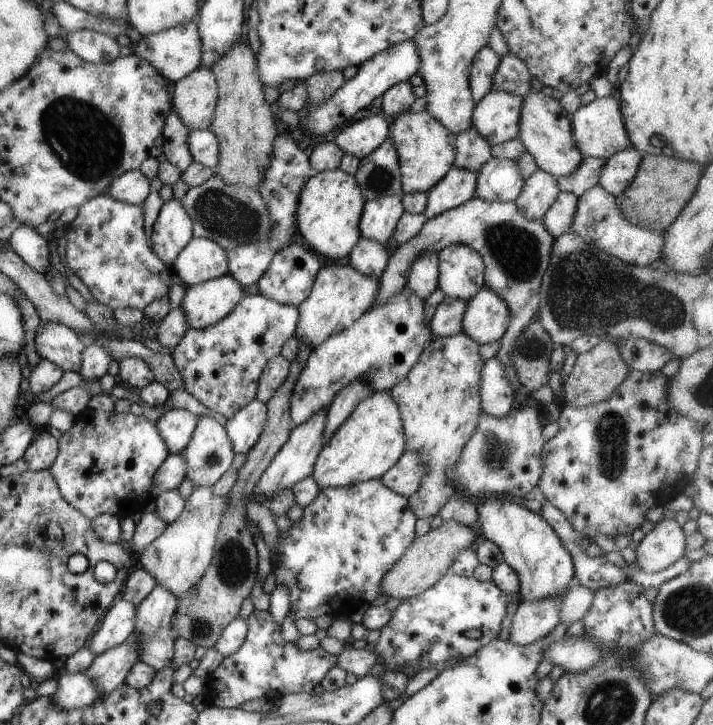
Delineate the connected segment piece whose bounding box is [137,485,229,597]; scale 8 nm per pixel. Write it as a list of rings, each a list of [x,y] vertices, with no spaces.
[[[212,485],[196,487],[178,519],[168,523],[164,533],[138,554],[138,566],[148,570],[155,577],[157,585],[178,597],[192,589],[214,559],[218,534],[228,504],[228,496],[214,494]]]

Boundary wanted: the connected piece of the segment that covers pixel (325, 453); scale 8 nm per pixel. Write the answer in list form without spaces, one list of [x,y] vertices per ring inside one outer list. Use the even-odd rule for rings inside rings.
[[[388,391],[370,392],[369,396],[354,408],[348,419],[334,432],[332,439],[324,444],[312,472],[313,479],[316,479],[320,489],[351,486],[371,479],[380,479],[396,465],[400,456],[407,450],[406,440],[399,404],[393,400]]]

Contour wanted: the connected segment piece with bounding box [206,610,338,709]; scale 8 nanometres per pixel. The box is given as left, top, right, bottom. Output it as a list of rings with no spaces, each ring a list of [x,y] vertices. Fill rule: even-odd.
[[[254,610],[248,616],[247,624],[249,628],[244,644],[231,656],[224,657],[220,666],[212,674],[208,674],[206,688],[208,689],[207,698],[211,706],[237,709],[245,702],[262,697],[271,698],[272,702],[276,702],[277,697],[284,697],[291,693],[313,693],[314,687],[321,683],[332,668],[337,666],[337,656],[329,654],[321,647],[304,652],[304,650],[298,650],[296,644],[286,642],[282,638],[281,626],[274,622],[269,610],[262,612]]]

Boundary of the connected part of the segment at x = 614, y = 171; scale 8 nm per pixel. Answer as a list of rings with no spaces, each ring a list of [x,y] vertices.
[[[634,147],[616,152],[602,168],[599,184],[609,194],[618,197],[635,180],[644,154]]]

